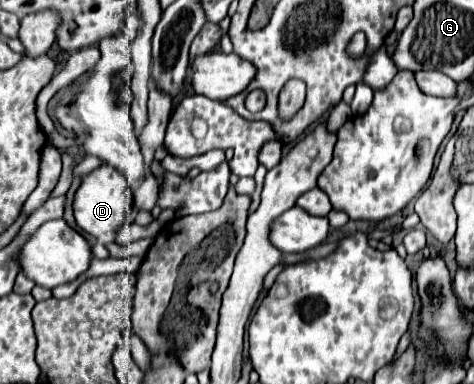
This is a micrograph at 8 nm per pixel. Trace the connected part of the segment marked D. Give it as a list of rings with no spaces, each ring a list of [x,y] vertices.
[[[102,165],[100,169],[88,173],[80,185],[80,189],[74,195],[74,217],[80,229],[94,237],[102,235],[118,235],[122,227],[128,223],[130,215],[134,213],[134,195],[128,189],[128,179],[124,173],[116,171],[114,167]]]

